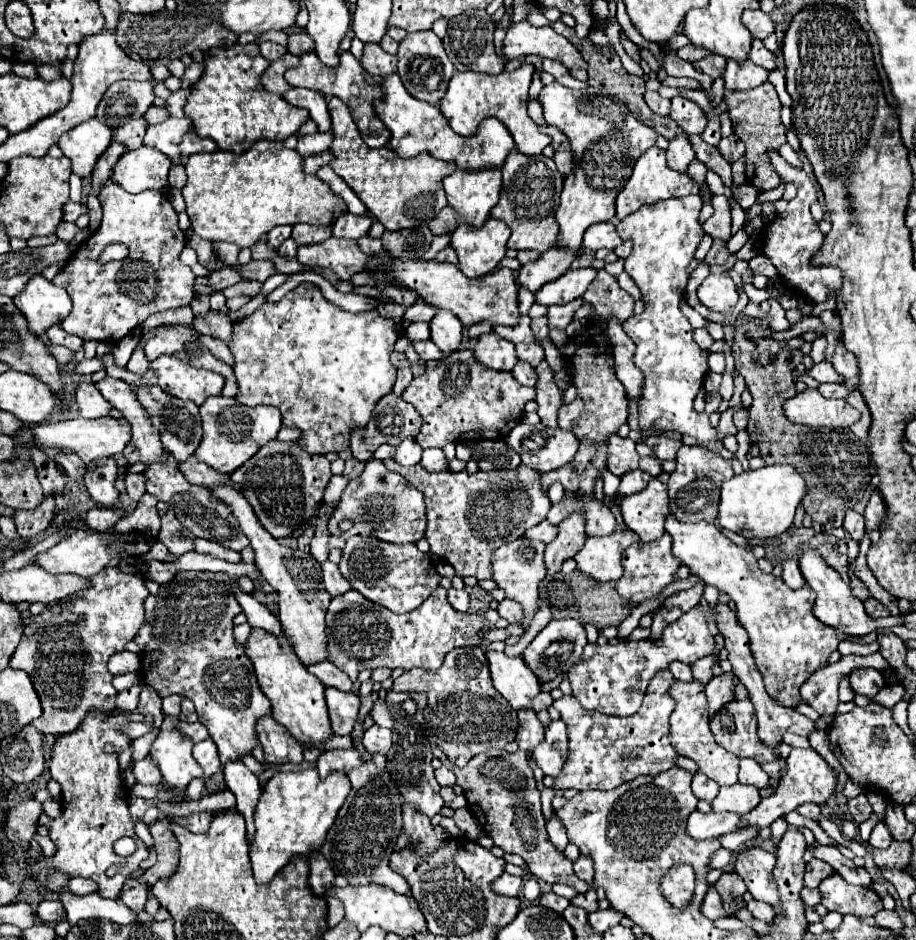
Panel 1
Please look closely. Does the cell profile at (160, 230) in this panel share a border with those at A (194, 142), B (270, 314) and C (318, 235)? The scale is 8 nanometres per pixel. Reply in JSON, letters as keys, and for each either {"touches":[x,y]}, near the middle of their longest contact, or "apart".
{"A":"apart","B":"apart","C":"apart"}

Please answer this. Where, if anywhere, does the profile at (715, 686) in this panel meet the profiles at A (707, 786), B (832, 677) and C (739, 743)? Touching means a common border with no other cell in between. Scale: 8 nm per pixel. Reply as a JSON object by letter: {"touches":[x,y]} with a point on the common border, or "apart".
{"A":"apart","B":"apart","C":{"touches":[720,708]}}

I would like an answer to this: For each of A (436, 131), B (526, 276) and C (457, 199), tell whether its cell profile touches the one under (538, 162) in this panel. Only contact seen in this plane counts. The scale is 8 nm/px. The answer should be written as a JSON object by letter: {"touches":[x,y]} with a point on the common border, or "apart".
{"A":{"touches":[505,157]},"B":{"touches":[547,250]},"C":{"touches":[499,193]}}

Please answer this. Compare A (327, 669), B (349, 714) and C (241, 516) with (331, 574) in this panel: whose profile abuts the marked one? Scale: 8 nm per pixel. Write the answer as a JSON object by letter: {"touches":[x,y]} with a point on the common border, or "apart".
{"A":"apart","B":"apart","C":{"touches":[323,583]}}

